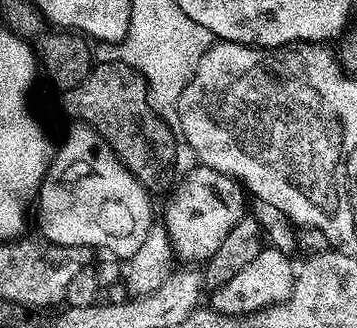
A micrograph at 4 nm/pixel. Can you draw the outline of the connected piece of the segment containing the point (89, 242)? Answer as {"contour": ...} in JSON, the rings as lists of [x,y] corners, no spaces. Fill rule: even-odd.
{"contour":[[[79,125],[68,131],[64,144],[55,148],[52,162],[40,186],[40,194],[34,204],[34,215],[40,218],[40,227],[44,230],[43,238],[49,244],[58,247],[86,247],[97,249],[105,247],[112,255],[117,255],[120,261],[126,261],[146,241],[146,233],[154,226],[152,219],[153,196],[135,179],[122,165],[122,161],[110,149],[93,127]]]}

